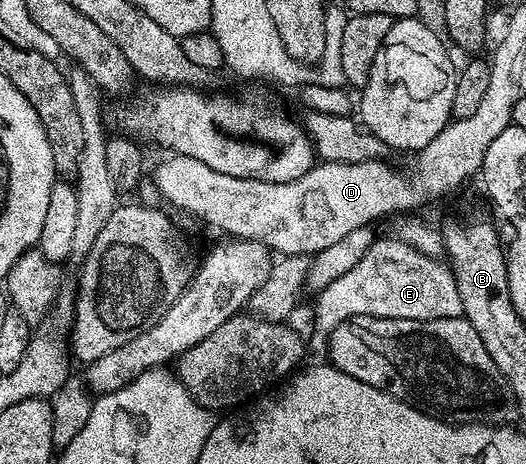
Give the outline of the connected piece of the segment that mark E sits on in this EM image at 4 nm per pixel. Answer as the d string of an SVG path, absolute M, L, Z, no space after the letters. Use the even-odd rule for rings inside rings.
M392 238L392 240L375 239L357 265L352 266L346 274L342 274L340 278L336 278L334 282L330 282L320 293L317 293L313 308L315 310L315 322L312 334L308 338L308 344L311 351L313 348L314 351L320 353L327 349L328 334L351 316L422 321L463 315L461 295L457 292L456 279L453 278L451 269L441 261L423 255L410 245L402 243L399 238Z

